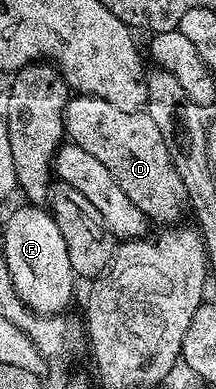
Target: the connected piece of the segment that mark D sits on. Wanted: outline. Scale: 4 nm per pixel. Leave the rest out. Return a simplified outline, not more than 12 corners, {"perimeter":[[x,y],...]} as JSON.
{"perimeter":[[86,93],[65,104],[95,155],[150,222],[186,215],[155,119]]}

